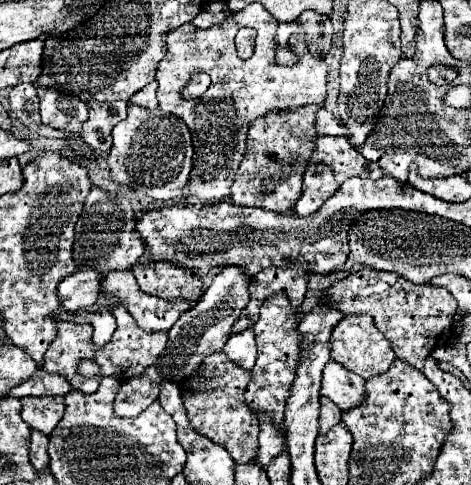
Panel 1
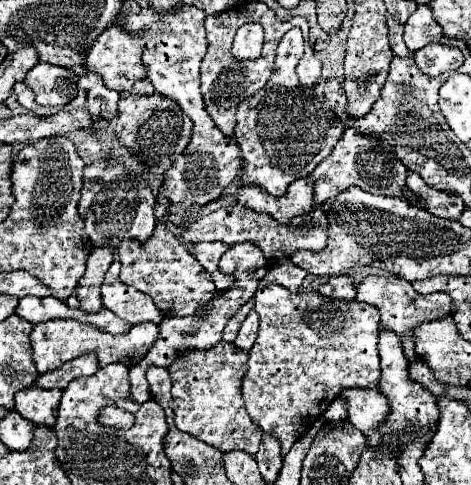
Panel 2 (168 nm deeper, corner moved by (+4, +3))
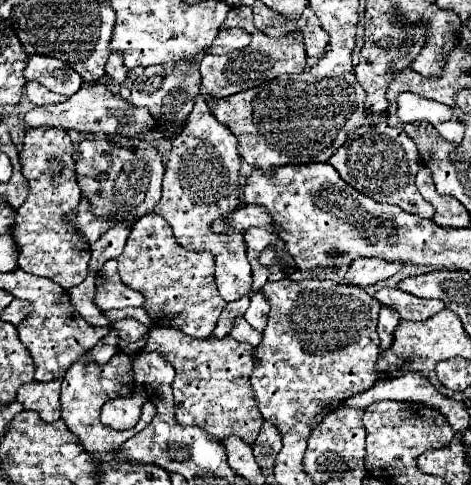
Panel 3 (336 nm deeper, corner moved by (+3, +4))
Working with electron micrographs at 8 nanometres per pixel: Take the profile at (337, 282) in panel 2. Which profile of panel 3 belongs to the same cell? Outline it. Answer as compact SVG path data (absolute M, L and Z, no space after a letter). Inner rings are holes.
M356 260L356 264L350 264L346 270L344 282L350 286L366 288L394 276L400 268L402 264L388 264L386 260Z

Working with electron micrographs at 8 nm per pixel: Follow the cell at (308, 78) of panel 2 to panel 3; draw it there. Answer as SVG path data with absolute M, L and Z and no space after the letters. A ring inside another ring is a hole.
M238 10L236 14L238 20L234 24L238 24L240 28L248 30L248 34L252 36L252 42L238 52L232 54L224 54L224 56L210 56L206 54L200 62L200 74L202 74L202 88L208 96L212 98L228 98L232 94L244 92L248 88L260 86L280 74L294 74L294 72L304 72L306 68L306 52L304 52L304 44L302 44L302 32L294 30L290 32L290 36L282 36L282 38L270 38L264 32L260 32L254 24L252 24L252 12L248 12L248 28L242 26L244 18L244 10Z

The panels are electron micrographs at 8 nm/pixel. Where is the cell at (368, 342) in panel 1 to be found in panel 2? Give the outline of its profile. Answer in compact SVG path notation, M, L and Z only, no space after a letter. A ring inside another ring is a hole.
M275 283L259 285L255 293L255 309L261 317L261 327L257 341L249 351L247 373L243 377L243 399L251 419L265 433L273 433L279 439L285 457L291 445L309 431L343 389L373 389L379 385L379 311L375 305L359 301L331 301L319 291L291 293Z

